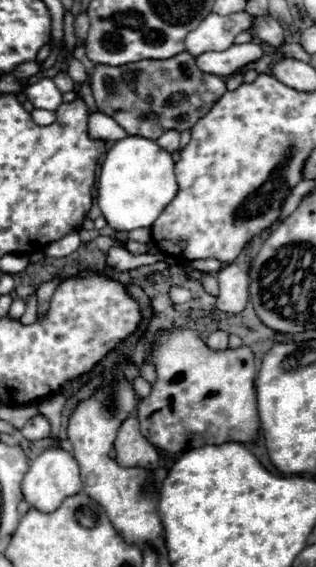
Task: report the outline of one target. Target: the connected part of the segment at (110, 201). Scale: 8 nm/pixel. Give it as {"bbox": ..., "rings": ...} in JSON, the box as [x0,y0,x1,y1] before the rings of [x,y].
{"bbox":[98,137,178,231],"rings":[[[124,137],[106,153],[98,177],[98,207],[112,229],[132,231],[138,227],[152,227],[176,193],[178,183],[172,155],[156,145],[156,141],[146,137]]]}

